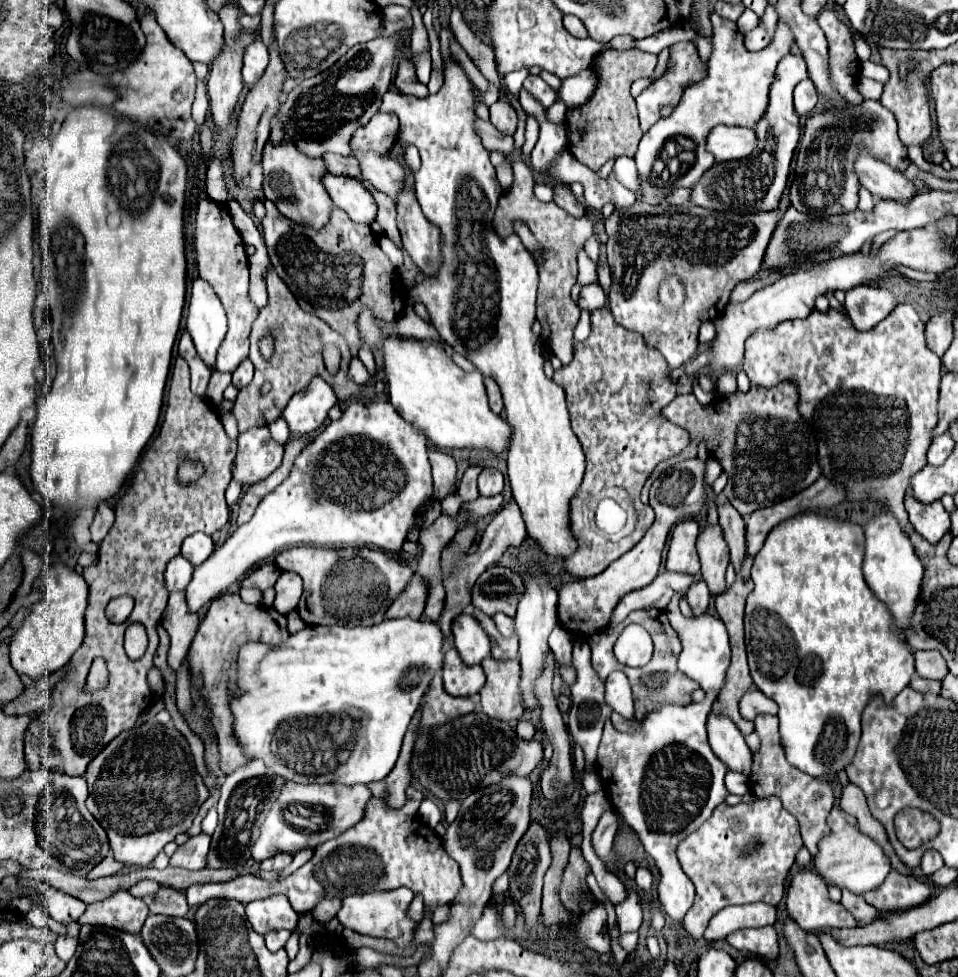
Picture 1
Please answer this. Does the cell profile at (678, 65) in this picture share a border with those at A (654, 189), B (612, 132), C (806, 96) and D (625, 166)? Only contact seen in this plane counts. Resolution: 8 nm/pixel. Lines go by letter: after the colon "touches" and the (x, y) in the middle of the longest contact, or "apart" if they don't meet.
A: touches (694, 83)
B: touches (638, 116)
C: apart
D: apart

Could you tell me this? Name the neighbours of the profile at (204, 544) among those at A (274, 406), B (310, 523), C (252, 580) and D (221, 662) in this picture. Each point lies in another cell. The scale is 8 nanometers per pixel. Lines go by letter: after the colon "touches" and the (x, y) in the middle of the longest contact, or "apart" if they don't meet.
A: apart
B: touches (206, 558)
C: apart
D: apart

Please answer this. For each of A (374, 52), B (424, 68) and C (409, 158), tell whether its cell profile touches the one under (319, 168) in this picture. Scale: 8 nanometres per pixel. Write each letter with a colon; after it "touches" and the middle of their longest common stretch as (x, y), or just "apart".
A: touches (300, 150)
B: apart
C: apart

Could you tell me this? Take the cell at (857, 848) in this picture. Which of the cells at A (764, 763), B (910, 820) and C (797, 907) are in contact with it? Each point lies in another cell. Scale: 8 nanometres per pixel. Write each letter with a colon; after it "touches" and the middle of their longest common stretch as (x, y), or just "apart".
A: touches (827, 827)
B: apart
C: touches (819, 875)

